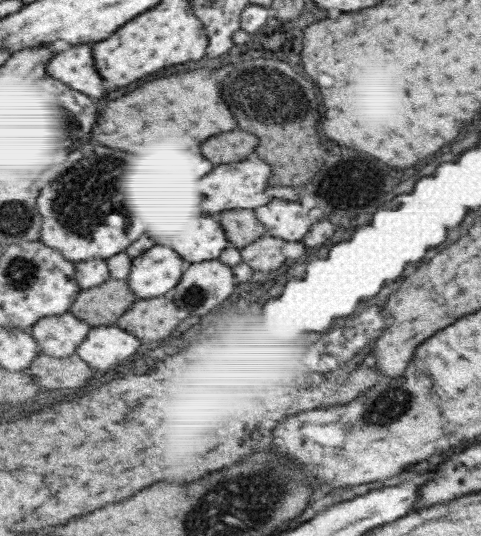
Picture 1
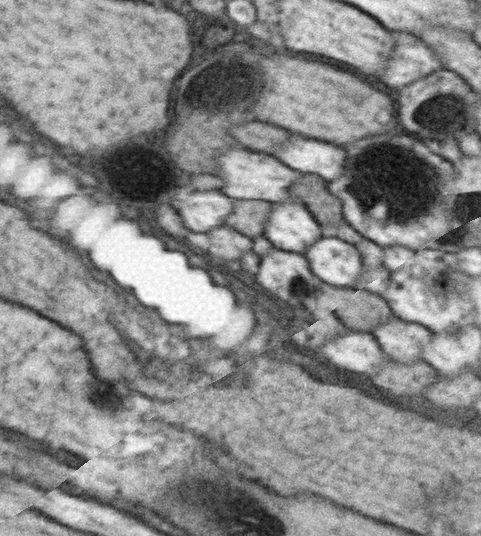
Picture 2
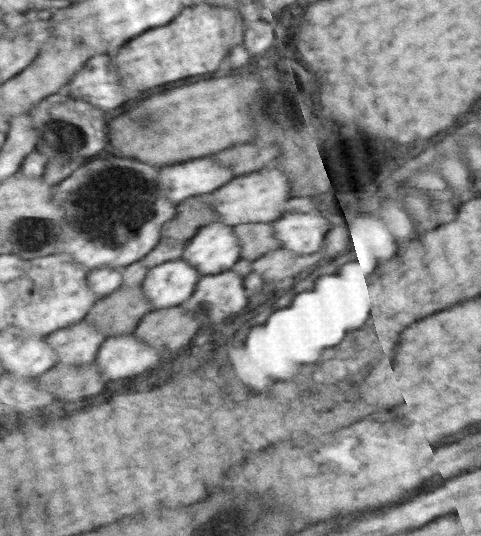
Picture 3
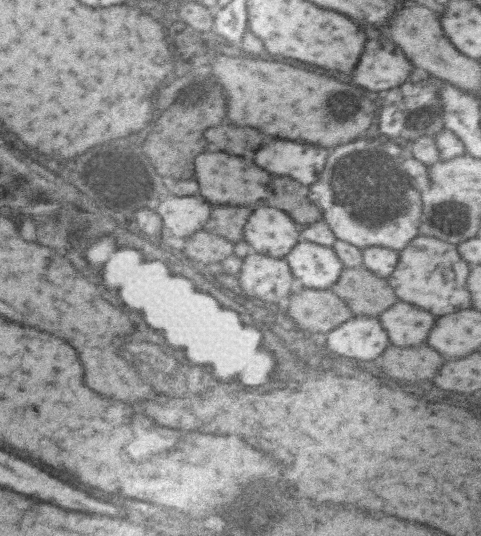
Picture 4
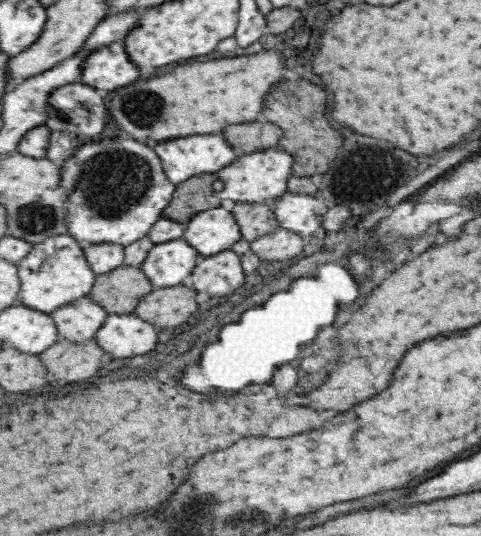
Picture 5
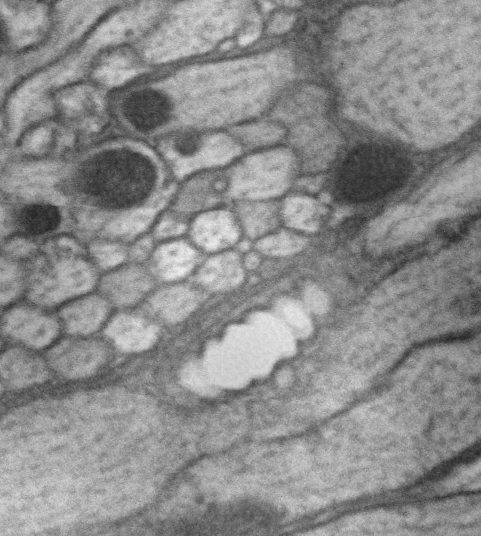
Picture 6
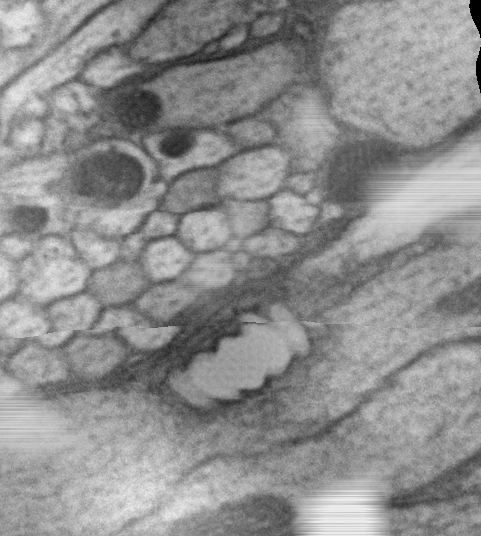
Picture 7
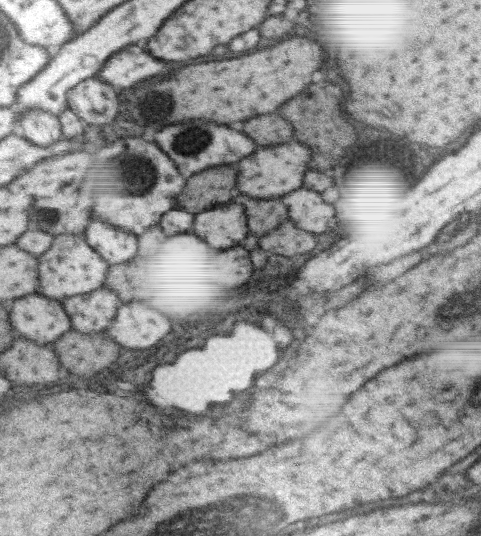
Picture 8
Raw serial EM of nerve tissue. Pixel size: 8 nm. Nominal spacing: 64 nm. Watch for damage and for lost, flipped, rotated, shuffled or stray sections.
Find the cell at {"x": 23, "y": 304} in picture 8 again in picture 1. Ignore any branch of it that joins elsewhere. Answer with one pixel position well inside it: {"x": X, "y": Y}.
{"x": 14, "y": 351}

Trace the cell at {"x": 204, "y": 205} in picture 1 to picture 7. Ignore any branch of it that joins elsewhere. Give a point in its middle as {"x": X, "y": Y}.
{"x": 260, "y": 175}

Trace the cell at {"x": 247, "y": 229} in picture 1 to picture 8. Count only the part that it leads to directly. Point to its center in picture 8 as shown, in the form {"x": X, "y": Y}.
{"x": 264, "y": 215}

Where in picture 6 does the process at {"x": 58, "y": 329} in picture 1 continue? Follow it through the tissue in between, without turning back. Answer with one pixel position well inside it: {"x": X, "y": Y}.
{"x": 84, "y": 318}

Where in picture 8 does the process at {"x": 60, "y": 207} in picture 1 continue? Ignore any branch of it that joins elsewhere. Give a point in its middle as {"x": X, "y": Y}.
{"x": 135, "y": 183}

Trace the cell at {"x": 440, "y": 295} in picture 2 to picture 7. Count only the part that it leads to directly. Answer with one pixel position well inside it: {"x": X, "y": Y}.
{"x": 54, "y": 272}

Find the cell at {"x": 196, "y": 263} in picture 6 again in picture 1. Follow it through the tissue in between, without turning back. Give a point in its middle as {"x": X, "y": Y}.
{"x": 160, "y": 270}

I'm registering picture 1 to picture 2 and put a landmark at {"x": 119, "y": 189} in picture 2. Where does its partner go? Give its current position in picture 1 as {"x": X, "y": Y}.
{"x": 375, "y": 197}

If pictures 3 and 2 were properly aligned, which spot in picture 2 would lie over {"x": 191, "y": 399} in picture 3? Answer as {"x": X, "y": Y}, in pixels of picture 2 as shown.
{"x": 282, "y": 391}

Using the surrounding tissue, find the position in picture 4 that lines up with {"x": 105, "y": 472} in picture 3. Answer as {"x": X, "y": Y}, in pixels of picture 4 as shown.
{"x": 382, "y": 456}

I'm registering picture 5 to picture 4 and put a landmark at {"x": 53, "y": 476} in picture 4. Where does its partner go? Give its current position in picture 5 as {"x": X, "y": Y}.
{"x": 427, "y": 476}

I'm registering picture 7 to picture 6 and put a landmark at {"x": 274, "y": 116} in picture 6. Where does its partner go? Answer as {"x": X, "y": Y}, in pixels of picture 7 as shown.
{"x": 261, "y": 117}

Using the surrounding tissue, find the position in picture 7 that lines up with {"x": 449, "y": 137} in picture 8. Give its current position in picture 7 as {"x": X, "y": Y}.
{"x": 436, "y": 138}

